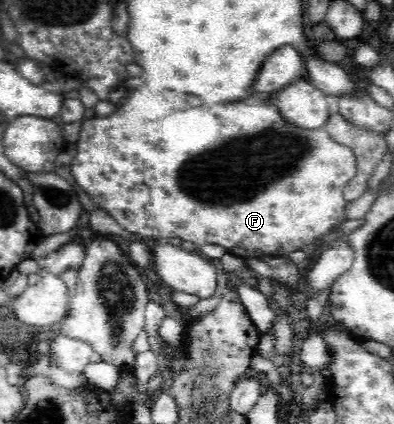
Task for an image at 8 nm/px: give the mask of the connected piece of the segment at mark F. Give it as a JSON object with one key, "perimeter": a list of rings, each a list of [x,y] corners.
{"perimeter":[[[141,81],[129,88],[127,102],[121,108],[117,108],[111,116],[101,120],[99,116],[94,115],[83,120],[76,144],[77,154],[70,164],[74,179],[87,192],[95,206],[107,211],[125,230],[138,236],[145,236],[145,239],[177,236],[181,240],[193,242],[197,248],[203,244],[217,244],[223,246],[226,252],[242,257],[244,260],[257,256],[261,259],[288,256],[291,252],[302,250],[309,240],[319,239],[319,236],[327,234],[338,220],[343,222],[345,218],[343,210],[346,206],[344,186],[355,177],[357,169],[356,154],[351,147],[345,146],[345,143],[333,141],[324,128],[305,129],[305,127],[293,125],[281,115],[275,102],[237,105],[237,110],[233,110],[233,114],[229,114],[227,118],[225,116],[217,118],[209,110],[197,106],[193,98],[181,98],[181,94],[157,94],[157,90],[141,84]]]}

